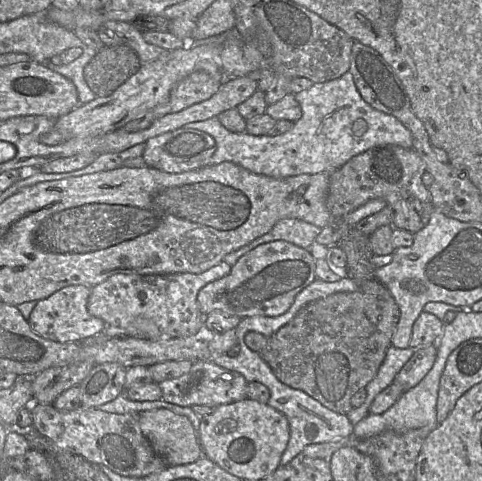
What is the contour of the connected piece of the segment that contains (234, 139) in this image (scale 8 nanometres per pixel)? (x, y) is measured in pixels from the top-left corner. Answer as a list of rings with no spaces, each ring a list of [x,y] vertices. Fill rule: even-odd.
[[[349,71],[337,79],[314,83],[311,88],[295,94],[295,98],[301,106],[302,117],[289,131],[278,136],[234,133],[227,130],[218,117],[187,123],[183,127],[203,131],[214,138],[216,150],[210,158],[211,165],[231,162],[254,174],[273,178],[331,174],[354,156],[369,149],[385,145],[413,146],[410,130],[394,116],[375,110],[365,102]],[[358,119],[368,124],[367,131],[360,137],[352,131],[352,125]]]

